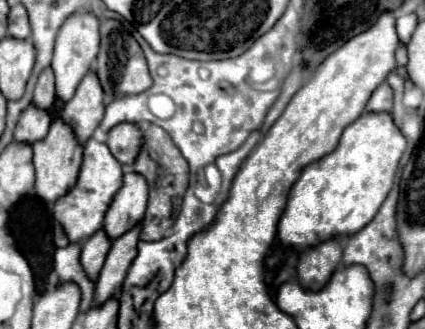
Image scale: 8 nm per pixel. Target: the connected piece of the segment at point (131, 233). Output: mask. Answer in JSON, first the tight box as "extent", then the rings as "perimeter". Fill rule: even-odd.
{"extent":[93,223,141,305],"perimeter":[[[137,223],[133,229],[129,229],[127,233],[123,233],[113,241],[111,251],[105,259],[105,265],[95,283],[95,301],[93,301],[95,305],[105,303],[109,297],[119,293],[121,283],[127,275],[127,269],[137,255],[139,233],[141,233],[141,223]]]}

